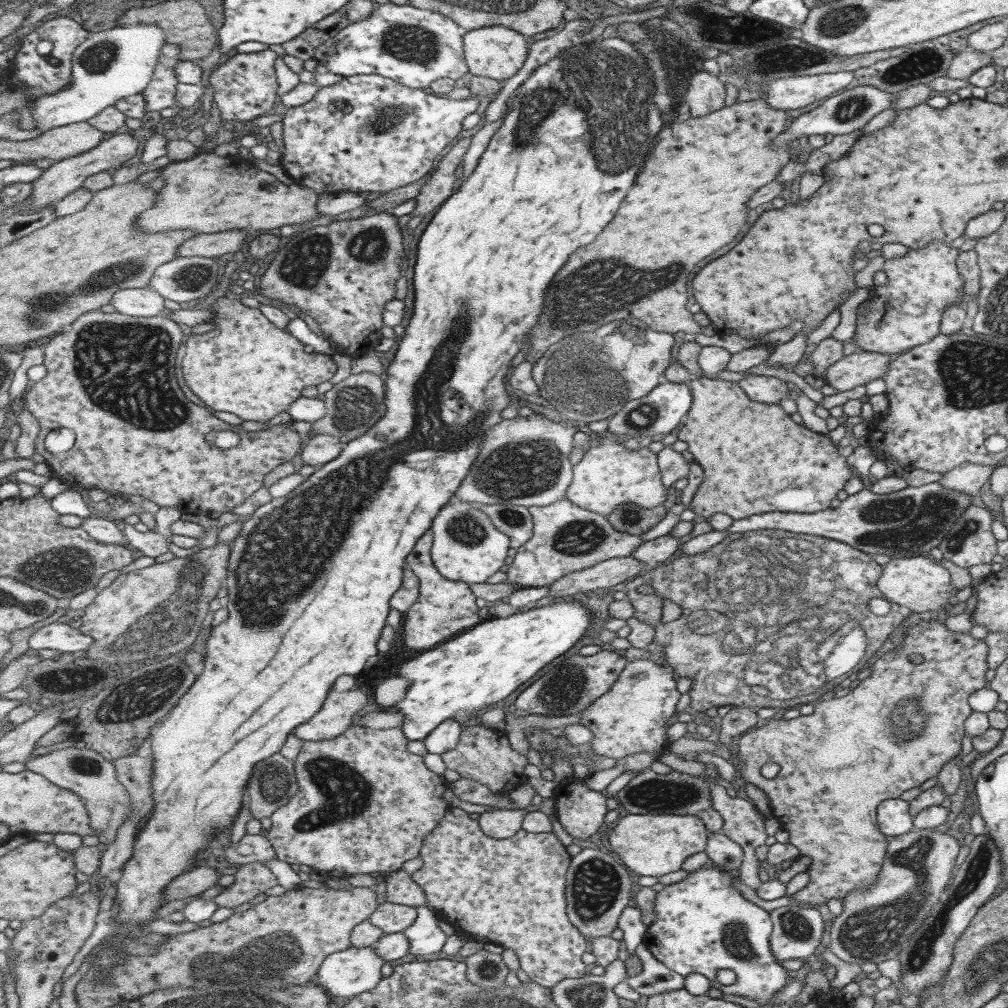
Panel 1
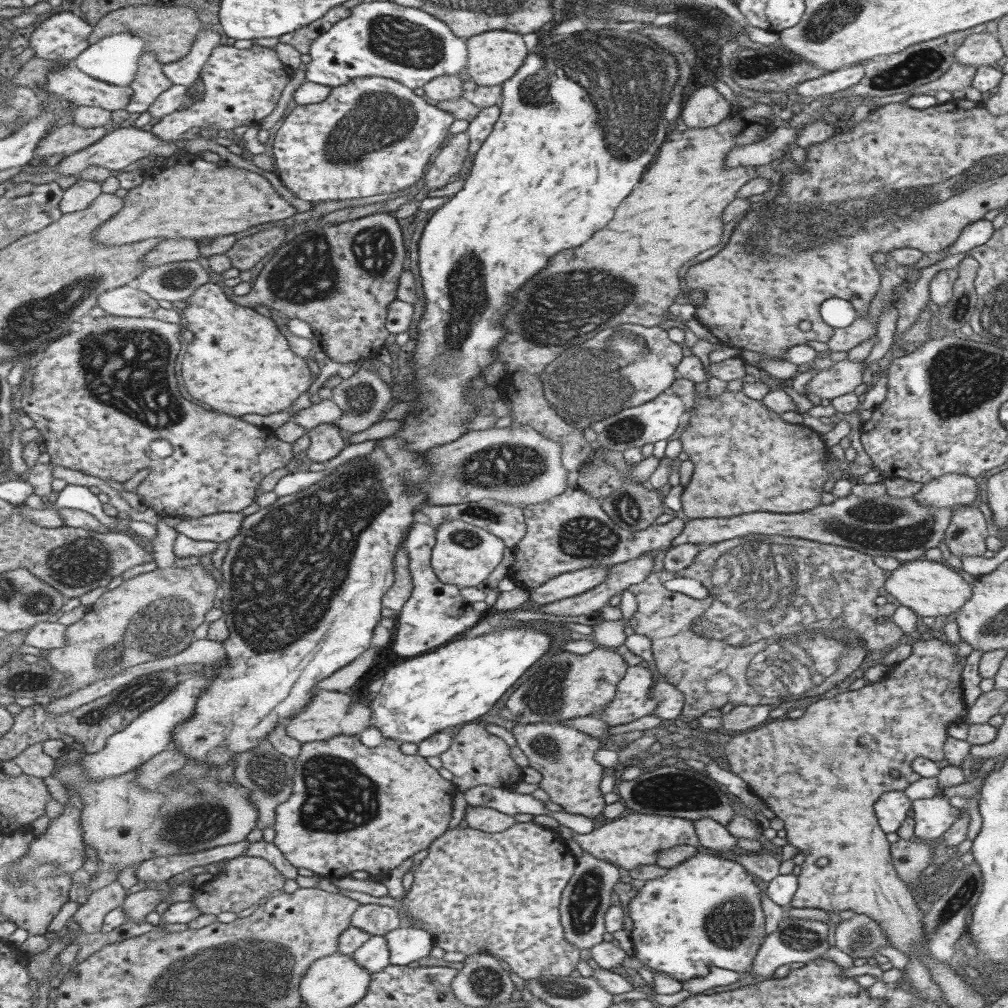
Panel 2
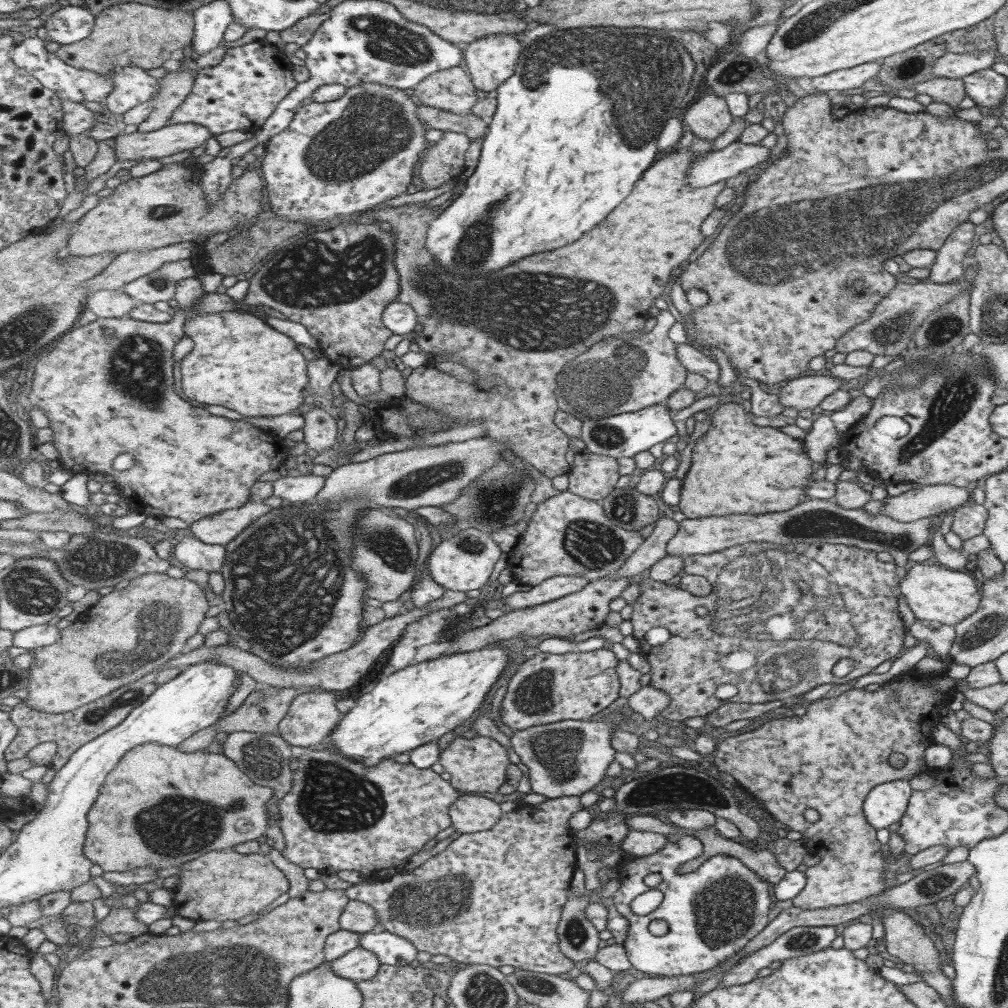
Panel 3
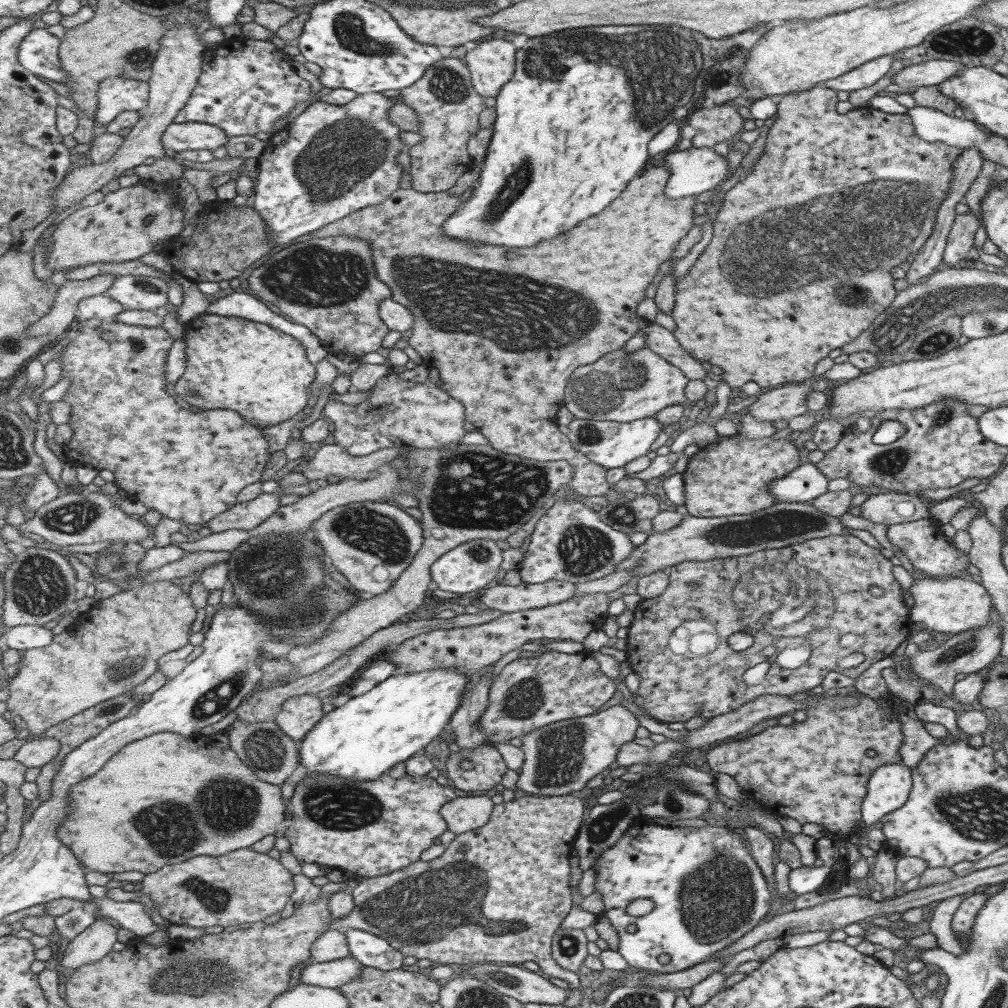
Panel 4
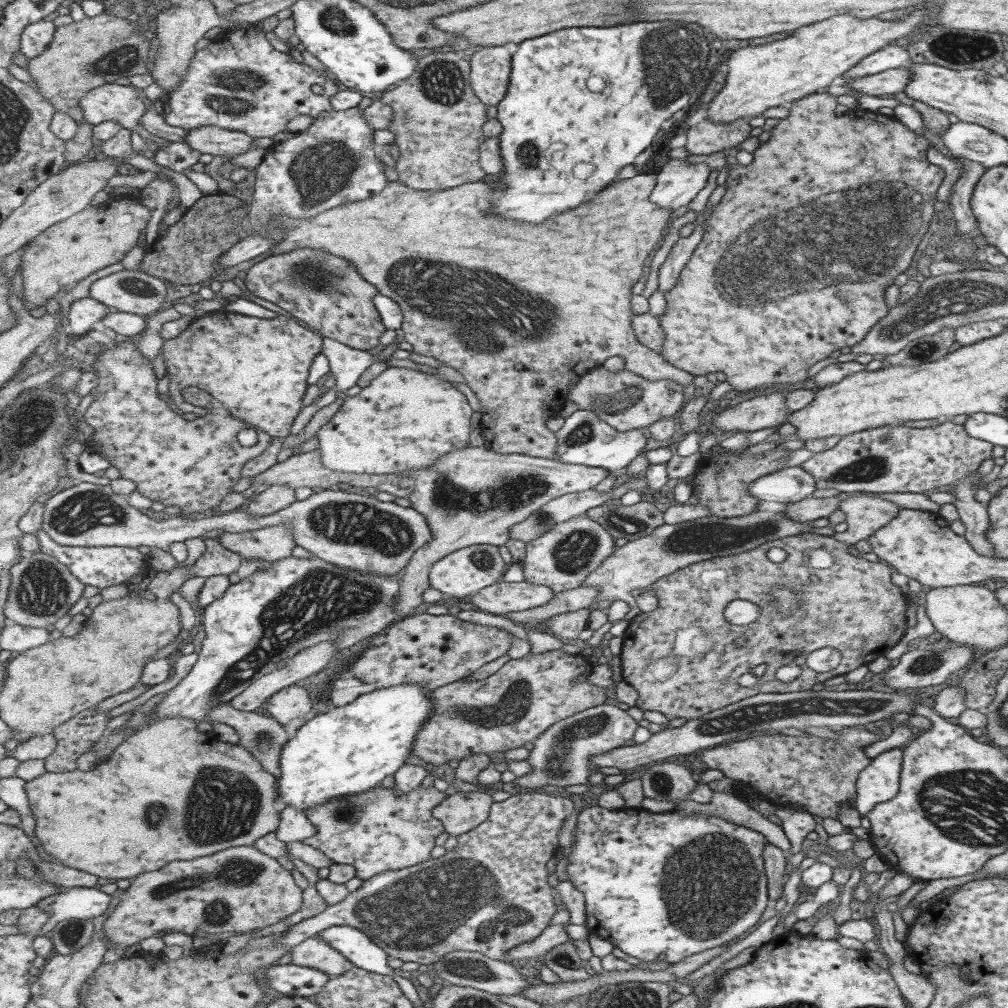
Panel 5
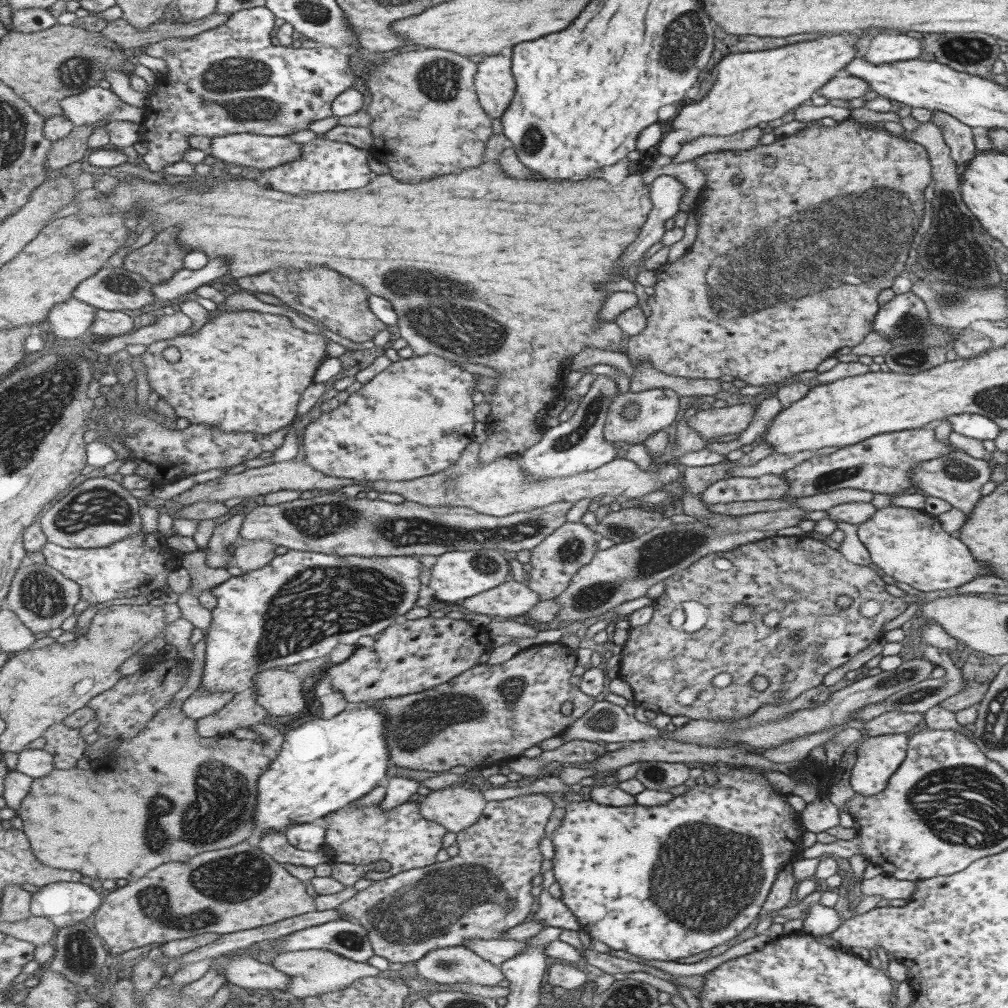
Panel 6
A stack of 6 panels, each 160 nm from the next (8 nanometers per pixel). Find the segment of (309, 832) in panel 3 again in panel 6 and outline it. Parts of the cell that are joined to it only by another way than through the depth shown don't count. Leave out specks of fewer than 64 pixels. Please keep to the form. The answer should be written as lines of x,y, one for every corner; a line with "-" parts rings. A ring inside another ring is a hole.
406,802
393,810
386,810
382,805
371,807
346,807
325,816
325,843
321,847
332,862
369,866
373,862
388,862
389,870
381,873
367,872
365,878
373,882
391,879
393,876
419,868
426,868
437,863
437,854
441,852
443,839
448,830
433,820
427,820
421,813
421,802

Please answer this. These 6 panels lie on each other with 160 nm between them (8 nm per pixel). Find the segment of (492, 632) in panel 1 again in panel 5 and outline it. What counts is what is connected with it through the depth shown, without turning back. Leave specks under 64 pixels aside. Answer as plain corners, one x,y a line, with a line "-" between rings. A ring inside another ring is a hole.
422,684
369,690
347,706
330,707
326,713
312,717
284,744
280,760
282,775
277,780
277,801
283,807
293,807
307,814
307,810
324,802
379,787
387,776
394,776
410,758
418,732
434,715
434,697
430,696
433,691

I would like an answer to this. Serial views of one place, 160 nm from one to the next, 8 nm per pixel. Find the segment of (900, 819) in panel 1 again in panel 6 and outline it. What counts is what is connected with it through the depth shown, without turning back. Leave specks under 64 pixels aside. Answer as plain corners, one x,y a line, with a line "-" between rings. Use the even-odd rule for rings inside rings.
903,734
868,736
857,745
849,784
855,793
874,795
886,787
886,782
906,755
908,738

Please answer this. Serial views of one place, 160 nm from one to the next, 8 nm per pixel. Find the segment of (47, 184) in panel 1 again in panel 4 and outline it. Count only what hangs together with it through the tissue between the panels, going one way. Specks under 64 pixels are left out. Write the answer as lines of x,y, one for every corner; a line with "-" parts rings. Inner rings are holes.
203,122
173,123
167,127
162,138
165,148
181,150
217,150
230,141
228,134
217,125

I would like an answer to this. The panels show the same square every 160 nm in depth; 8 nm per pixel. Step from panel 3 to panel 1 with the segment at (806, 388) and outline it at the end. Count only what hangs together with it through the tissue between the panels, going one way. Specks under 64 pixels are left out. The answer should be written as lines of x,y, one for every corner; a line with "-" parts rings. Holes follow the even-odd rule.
855,350
829,365
823,380
839,393
882,379
887,370
889,355

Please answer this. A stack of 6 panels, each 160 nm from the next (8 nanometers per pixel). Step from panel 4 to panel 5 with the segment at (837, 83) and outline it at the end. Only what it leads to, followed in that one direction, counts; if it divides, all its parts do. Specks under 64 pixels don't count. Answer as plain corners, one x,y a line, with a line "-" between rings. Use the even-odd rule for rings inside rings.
888,44
870,55
864,56
857,64
846,70
842,74
842,85
846,86
851,79
874,75
887,69
908,66
909,60
906,45

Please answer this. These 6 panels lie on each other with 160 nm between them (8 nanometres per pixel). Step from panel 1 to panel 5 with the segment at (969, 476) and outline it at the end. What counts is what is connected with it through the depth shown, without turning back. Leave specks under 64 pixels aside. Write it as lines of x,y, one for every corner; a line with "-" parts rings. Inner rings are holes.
869,493
851,496
839,502
839,511
845,515
847,527
843,532
834,532
830,537
841,543
854,544
868,536
897,516
901,510
891,502
881,500

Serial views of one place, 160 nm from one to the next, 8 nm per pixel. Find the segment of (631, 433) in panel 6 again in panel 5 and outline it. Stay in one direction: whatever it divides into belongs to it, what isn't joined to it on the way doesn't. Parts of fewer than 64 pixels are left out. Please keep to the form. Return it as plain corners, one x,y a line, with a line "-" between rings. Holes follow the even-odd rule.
597,366
580,376
569,390
569,401
579,408
598,408
595,412
617,432
642,429
653,425
657,420
671,417
683,404
683,387
671,380
645,381
626,369
615,374

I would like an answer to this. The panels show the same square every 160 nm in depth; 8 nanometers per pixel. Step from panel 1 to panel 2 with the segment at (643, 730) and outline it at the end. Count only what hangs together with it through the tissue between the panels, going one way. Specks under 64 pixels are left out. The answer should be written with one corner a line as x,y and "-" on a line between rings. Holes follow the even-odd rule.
639,664
627,666
613,698
602,708
599,720
609,726
617,726
651,714
656,705
656,700
650,698
653,683
648,667

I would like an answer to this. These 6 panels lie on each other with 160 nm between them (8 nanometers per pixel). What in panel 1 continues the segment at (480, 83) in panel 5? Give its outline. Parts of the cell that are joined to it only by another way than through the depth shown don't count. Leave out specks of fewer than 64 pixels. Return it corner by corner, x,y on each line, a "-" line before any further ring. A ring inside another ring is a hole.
492,25
469,31
464,36
464,44
470,72
473,75
494,78
497,81
510,79
517,74
517,70
521,70
528,54
527,42
523,40
522,33
502,25

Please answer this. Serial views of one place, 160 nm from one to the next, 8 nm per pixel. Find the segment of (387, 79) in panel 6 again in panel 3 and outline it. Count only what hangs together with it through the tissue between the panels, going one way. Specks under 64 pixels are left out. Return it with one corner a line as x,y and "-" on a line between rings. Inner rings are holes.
459,66
429,75
414,88
414,95
422,105
469,114
480,99
477,89
470,72
-
445,132
444,136
436,143
432,143
431,148
428,148
421,156
421,171
420,178
424,183
423,188
433,190
443,186
445,182
451,179
458,179
466,168
466,154
470,150
470,143
472,140
464,134

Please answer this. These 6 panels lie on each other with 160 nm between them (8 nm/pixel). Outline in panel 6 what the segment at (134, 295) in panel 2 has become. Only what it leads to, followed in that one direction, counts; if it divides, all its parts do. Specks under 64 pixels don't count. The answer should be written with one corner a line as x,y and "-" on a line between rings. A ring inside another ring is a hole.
73,296
64,303
58,304
48,315
50,329
59,339
76,338
89,340
92,338
92,324
98,308
77,300

